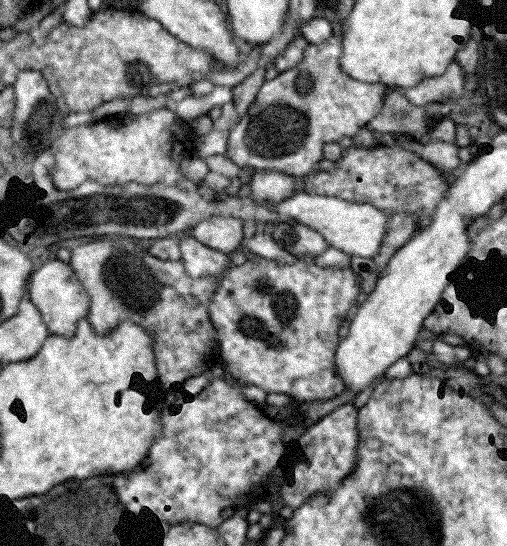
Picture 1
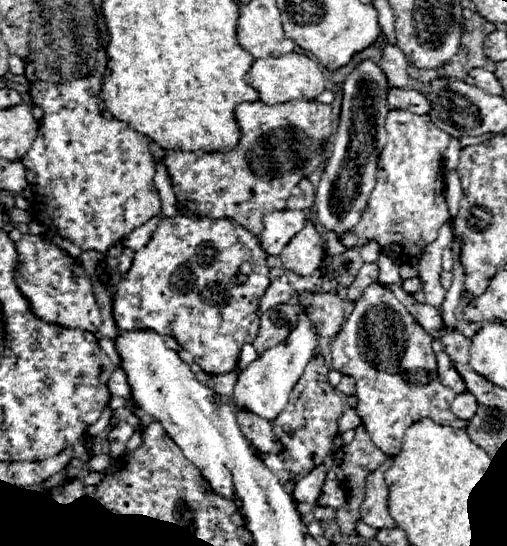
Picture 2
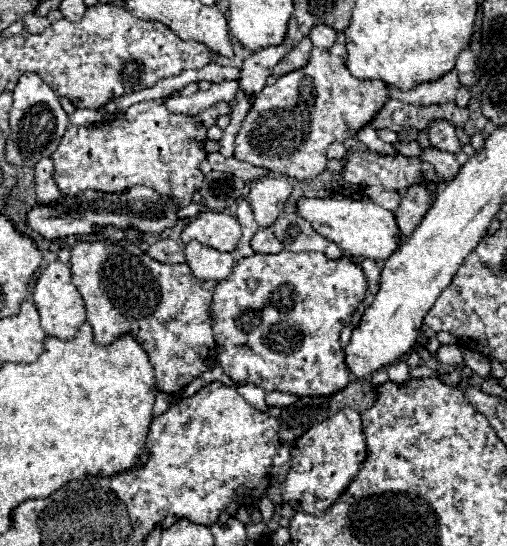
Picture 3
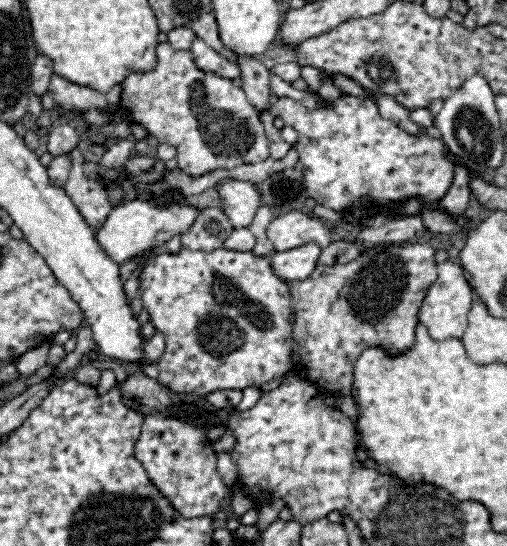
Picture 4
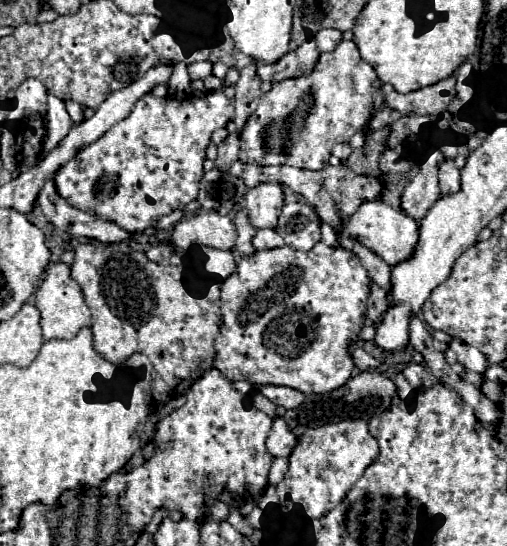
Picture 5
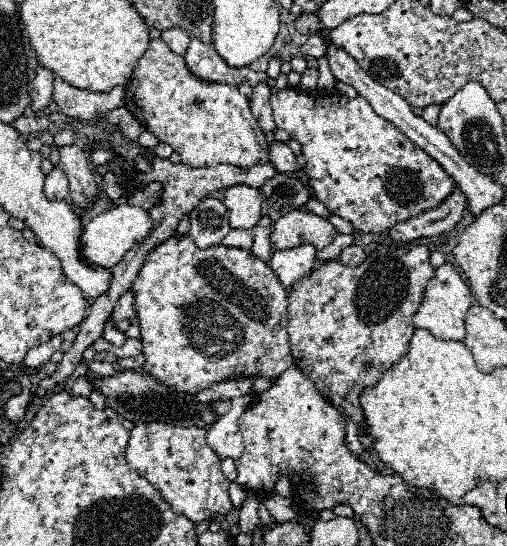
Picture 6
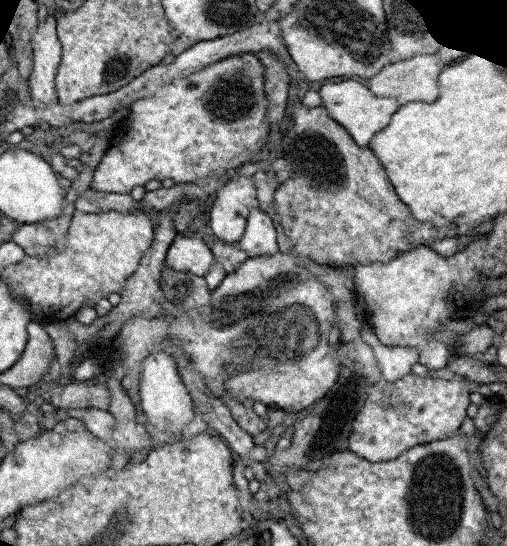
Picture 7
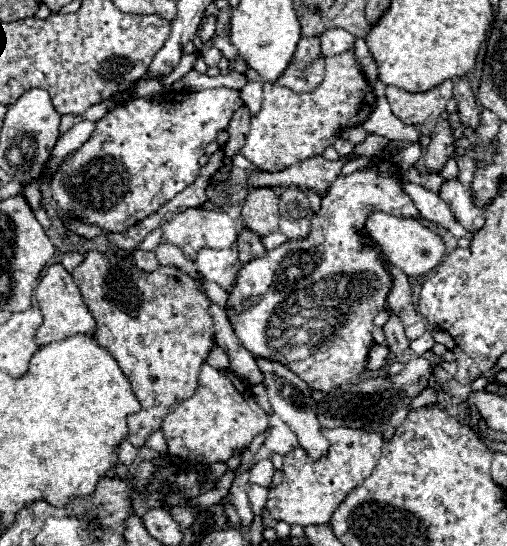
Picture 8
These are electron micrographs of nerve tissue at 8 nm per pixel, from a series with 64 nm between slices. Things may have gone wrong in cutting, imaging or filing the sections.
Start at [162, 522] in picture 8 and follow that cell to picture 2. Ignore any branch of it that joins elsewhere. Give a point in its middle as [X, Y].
[9, 133]

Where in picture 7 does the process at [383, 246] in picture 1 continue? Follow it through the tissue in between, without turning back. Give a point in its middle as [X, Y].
[83, 397]

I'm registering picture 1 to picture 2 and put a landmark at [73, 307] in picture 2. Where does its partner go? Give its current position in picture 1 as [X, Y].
[339, 436]

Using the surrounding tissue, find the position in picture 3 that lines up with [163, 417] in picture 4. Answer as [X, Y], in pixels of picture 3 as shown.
[343, 417]

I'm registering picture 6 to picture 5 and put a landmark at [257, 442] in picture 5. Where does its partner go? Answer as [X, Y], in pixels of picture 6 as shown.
[249, 442]

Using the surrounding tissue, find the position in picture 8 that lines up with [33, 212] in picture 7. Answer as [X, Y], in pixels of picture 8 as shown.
[283, 47]

